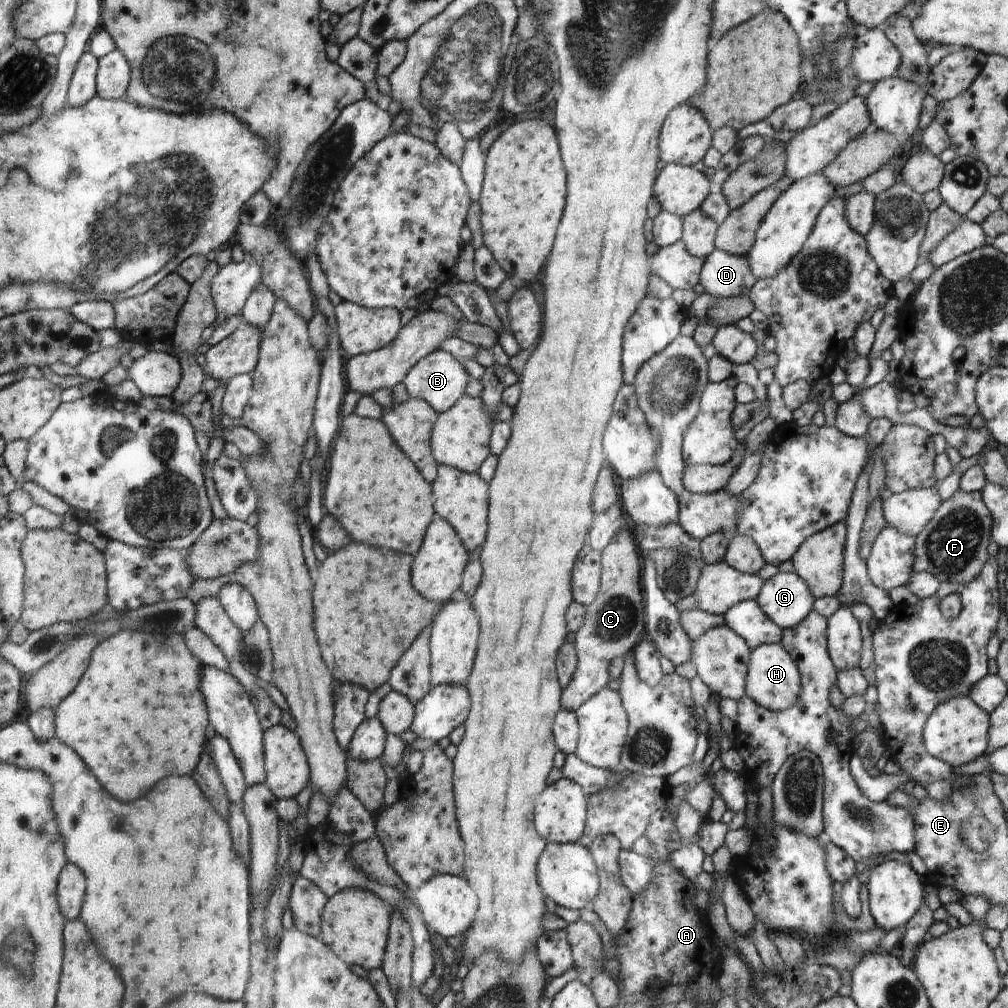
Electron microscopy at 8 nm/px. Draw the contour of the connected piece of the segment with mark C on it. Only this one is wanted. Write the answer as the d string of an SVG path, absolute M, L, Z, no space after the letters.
M625 528L618 532L612 542L601 552L601 584L596 600L588 607L585 624L578 630L574 640L577 666L566 688L566 698L562 698L562 706L575 712L589 700L593 694L600 692L613 683L610 680L609 668L613 658L624 656L630 652L644 632L644 600L640 590L640 556L636 542L628 536Z

